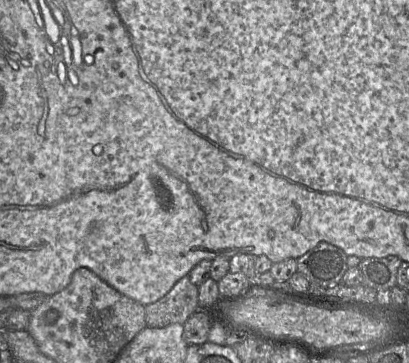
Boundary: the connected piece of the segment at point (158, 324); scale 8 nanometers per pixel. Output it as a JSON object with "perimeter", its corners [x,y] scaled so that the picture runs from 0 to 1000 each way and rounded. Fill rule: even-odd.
{"perimeter":[[[460,752],[401,818],[355,843],[357,895],[362,901],[396,904],[425,890],[450,893],[484,851],[487,791],[467,777]]]}

